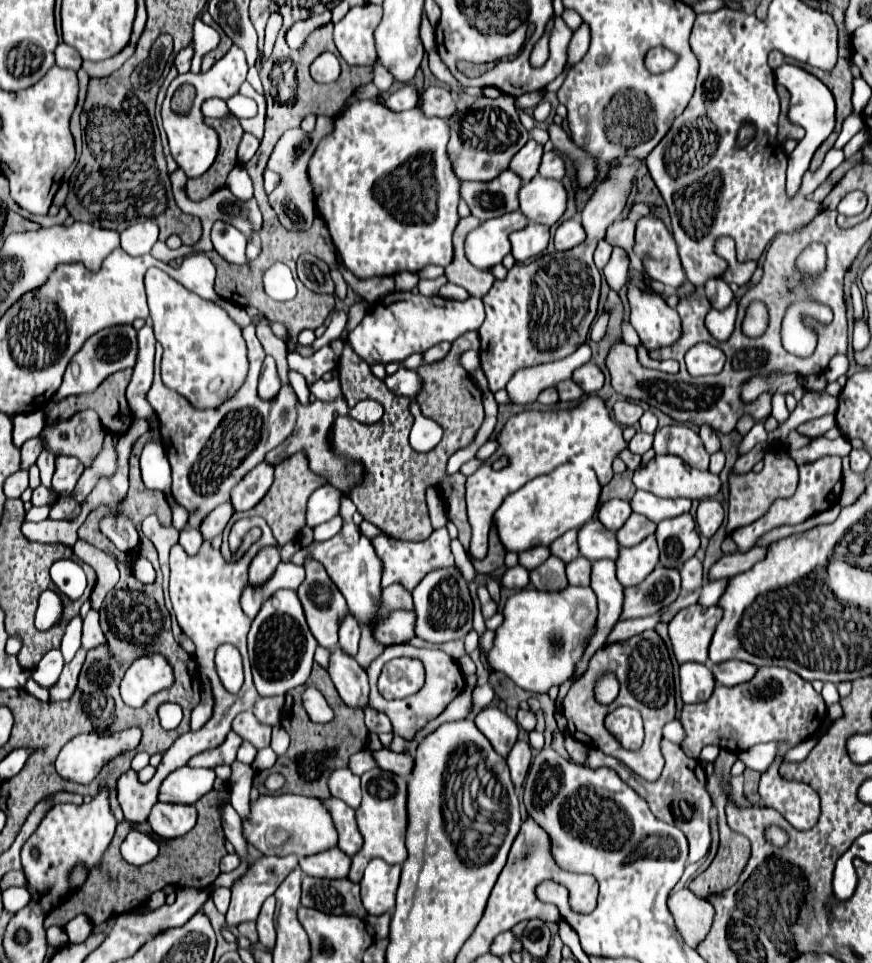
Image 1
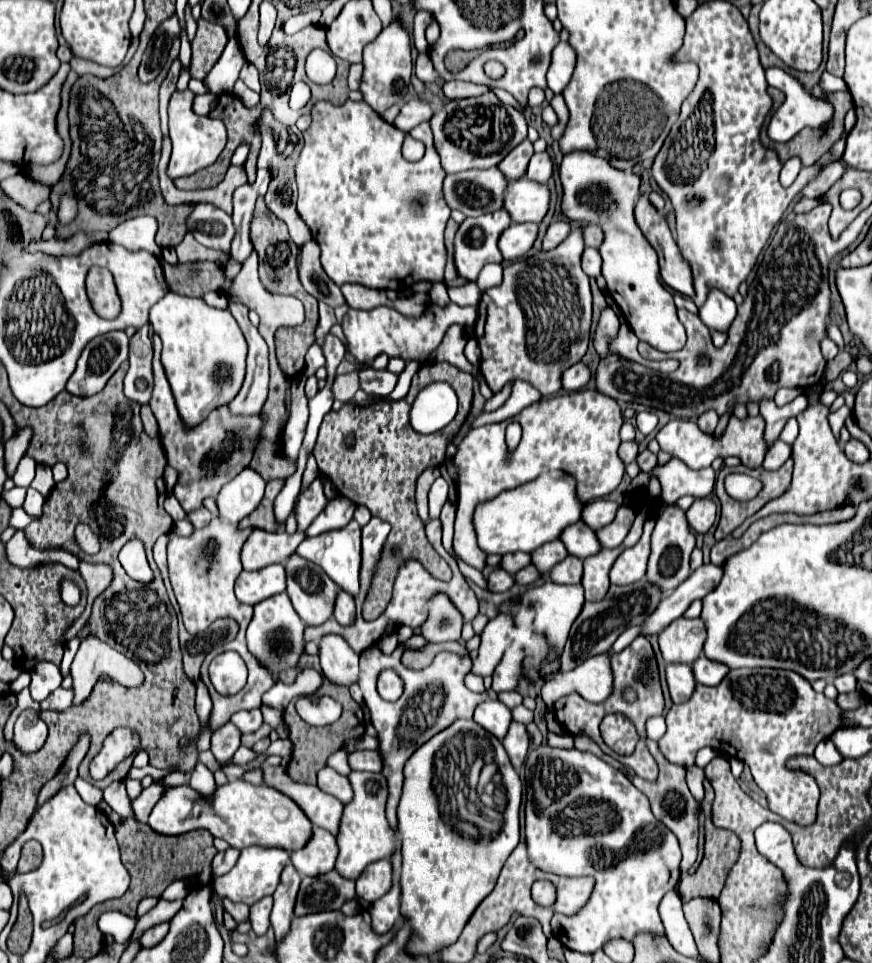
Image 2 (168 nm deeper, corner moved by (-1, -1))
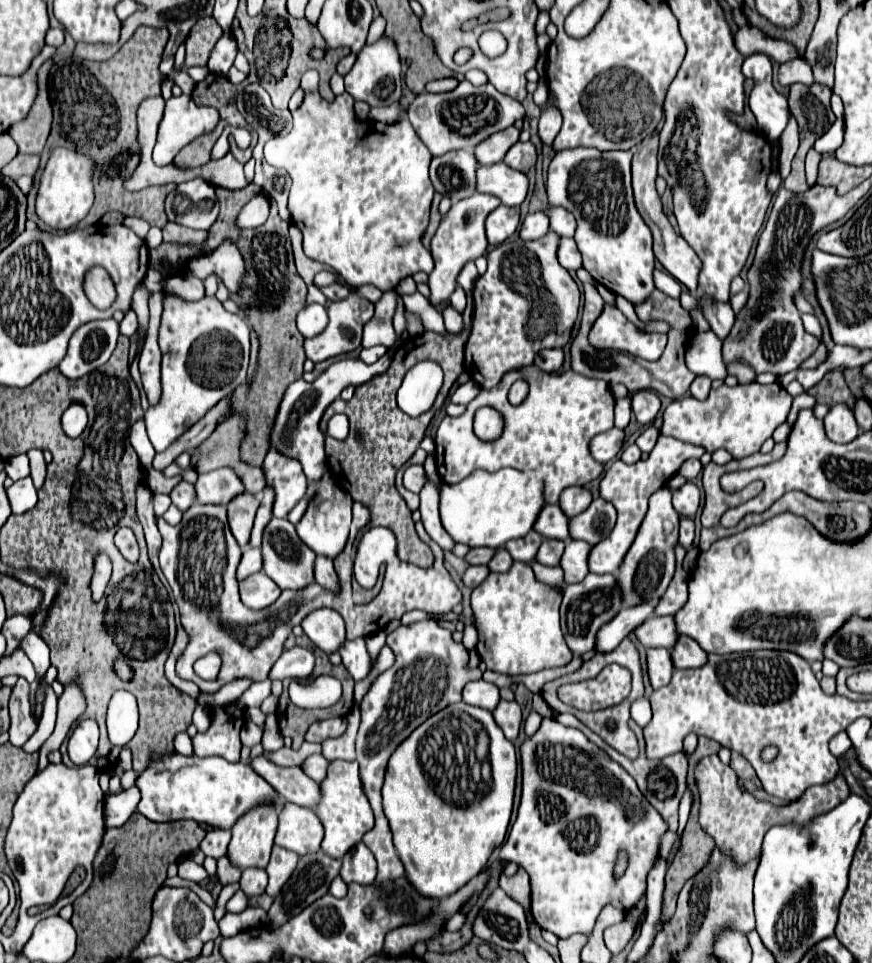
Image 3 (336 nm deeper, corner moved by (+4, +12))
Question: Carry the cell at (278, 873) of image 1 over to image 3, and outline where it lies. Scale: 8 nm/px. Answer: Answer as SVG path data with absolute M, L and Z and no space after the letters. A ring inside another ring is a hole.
M257 806L233 826L233 838L227 848L229 862L239 868L267 868L273 840L277 834L277 808Z

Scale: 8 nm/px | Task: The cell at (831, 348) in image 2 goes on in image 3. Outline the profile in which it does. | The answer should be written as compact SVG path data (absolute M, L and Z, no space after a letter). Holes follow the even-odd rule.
M803 314L801 318L803 318L803 324L805 324L805 330L807 330L809 334L813 334L813 336L821 342L821 340L823 340L823 330L821 330L819 320L817 320L813 314Z

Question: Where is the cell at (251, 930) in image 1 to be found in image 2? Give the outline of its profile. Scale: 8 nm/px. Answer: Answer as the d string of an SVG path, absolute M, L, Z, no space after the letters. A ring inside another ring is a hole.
M222 899L222 901L224 901L224 911L228 911L238 923L244 921L244 919L248 919L248 905L244 905L244 903L234 903L234 901L230 901L230 899Z

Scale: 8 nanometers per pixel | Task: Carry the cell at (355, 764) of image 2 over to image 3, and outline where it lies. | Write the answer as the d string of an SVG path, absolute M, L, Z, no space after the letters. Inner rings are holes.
M349 722L347 732L339 738L333 738L329 742L323 742L323 756L333 762L333 760L355 760L355 738L357 738L357 724Z

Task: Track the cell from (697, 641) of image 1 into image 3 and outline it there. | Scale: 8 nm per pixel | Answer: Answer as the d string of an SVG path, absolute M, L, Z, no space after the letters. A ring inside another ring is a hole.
M651 616L637 628L635 634L647 648L673 648L679 638L673 616Z

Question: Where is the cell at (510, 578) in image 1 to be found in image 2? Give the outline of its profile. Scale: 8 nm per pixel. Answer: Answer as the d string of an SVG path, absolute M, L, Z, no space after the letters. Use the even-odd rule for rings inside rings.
M500 567L494 569L494 571L490 573L490 577L488 577L488 591L492 591L492 593L508 591L512 585L514 585L514 579L512 579L506 571L502 571Z

